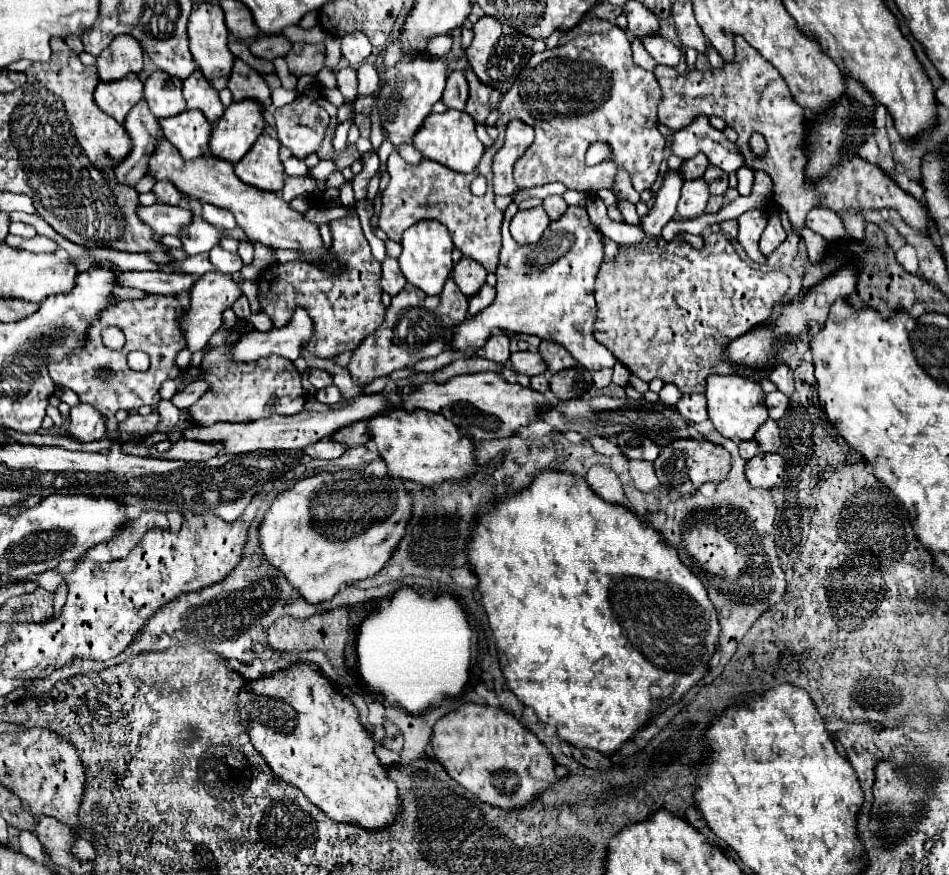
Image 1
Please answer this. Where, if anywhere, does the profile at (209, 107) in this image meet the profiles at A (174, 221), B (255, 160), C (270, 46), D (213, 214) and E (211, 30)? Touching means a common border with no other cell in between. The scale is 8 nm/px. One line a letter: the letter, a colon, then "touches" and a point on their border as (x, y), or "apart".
A: apart
B: apart
C: apart
D: apart
E: touches (208, 80)

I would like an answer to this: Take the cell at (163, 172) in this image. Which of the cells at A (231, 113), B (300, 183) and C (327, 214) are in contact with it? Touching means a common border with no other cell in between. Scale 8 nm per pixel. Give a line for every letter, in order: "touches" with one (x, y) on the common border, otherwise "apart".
A: touches (220, 158)
B: touches (283, 198)
C: touches (308, 220)

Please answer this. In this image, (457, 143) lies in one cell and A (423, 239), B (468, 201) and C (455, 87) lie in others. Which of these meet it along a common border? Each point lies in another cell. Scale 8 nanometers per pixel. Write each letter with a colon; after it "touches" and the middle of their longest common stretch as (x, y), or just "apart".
A: apart
B: touches (436, 162)
C: touches (456, 109)

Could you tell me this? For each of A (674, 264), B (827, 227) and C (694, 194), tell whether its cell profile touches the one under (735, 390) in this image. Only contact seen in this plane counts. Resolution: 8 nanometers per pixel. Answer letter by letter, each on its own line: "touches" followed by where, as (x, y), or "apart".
A: touches (740, 375)
B: apart
C: apart

